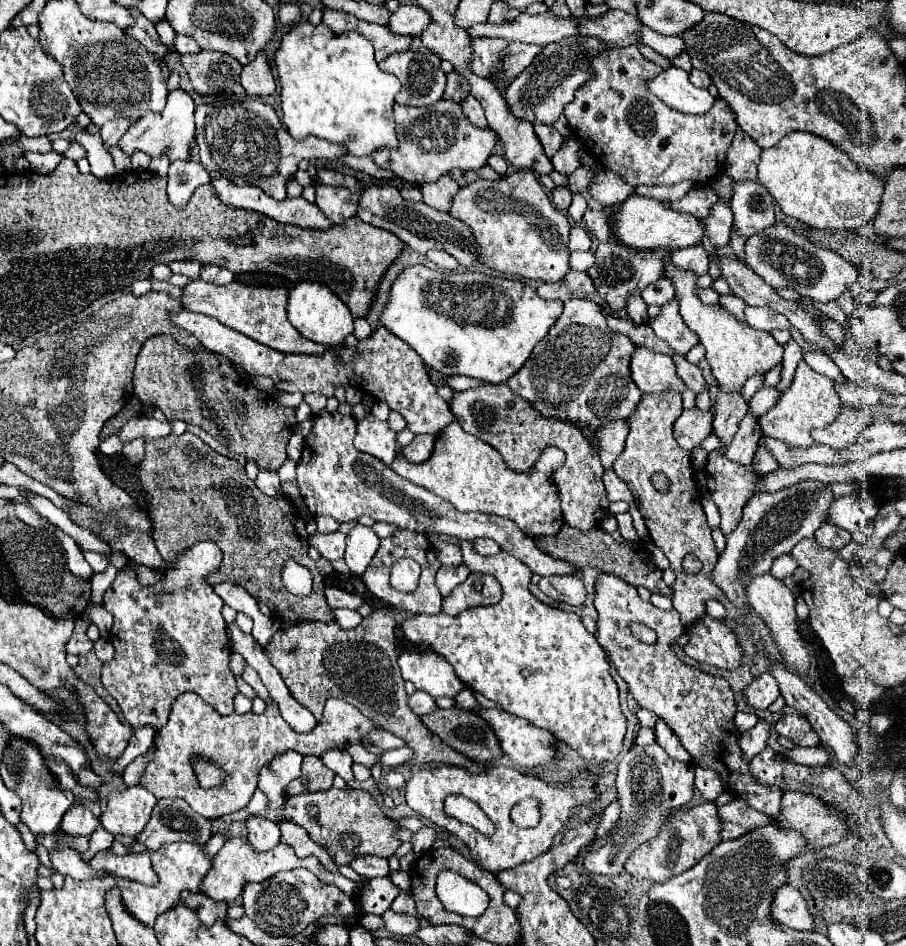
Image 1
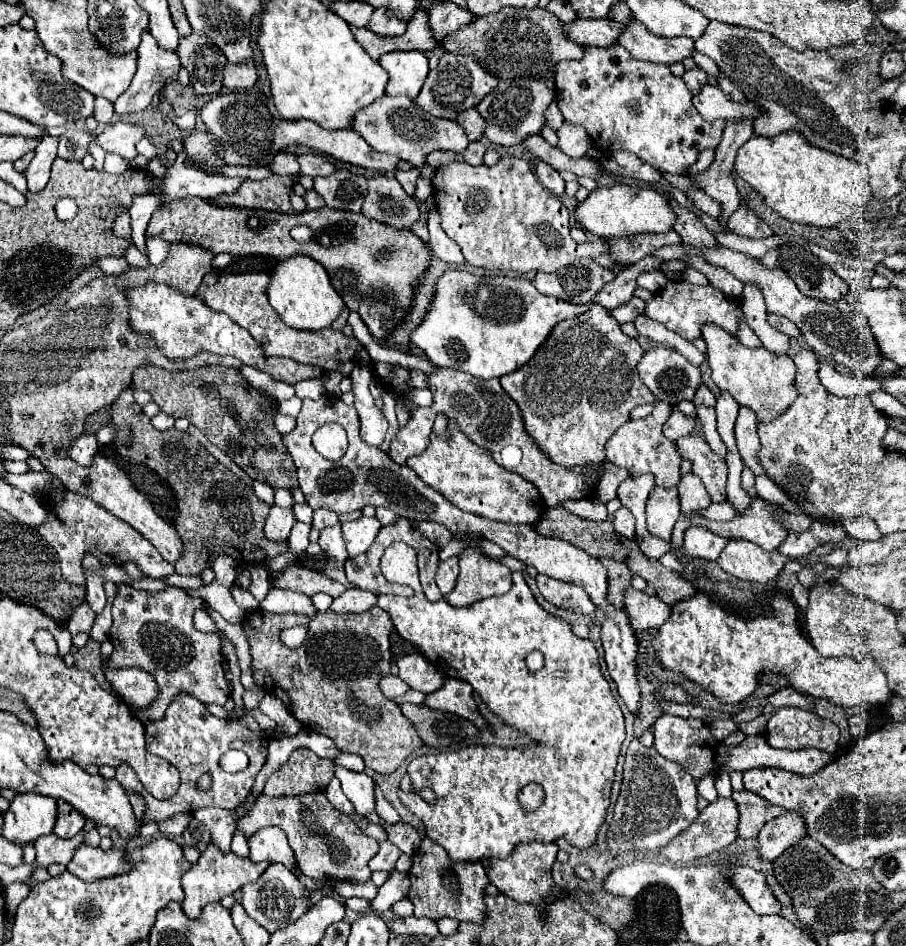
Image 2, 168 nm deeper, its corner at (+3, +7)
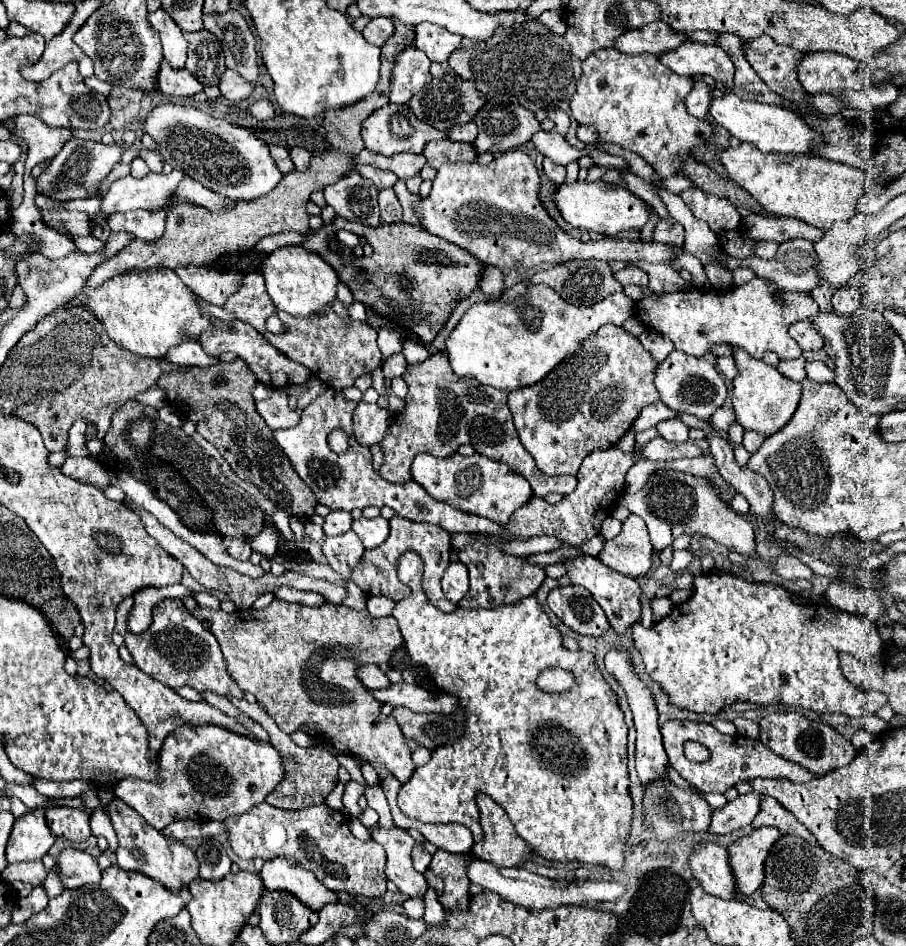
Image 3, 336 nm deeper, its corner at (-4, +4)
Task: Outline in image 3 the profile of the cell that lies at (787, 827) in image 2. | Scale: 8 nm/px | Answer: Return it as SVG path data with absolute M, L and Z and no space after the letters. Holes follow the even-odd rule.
M760 827L752 833L736 839L728 847L730 869L734 875L736 893L740 897L752 895L764 881L764 859L768 857L770 847L780 839L780 831L772 827Z

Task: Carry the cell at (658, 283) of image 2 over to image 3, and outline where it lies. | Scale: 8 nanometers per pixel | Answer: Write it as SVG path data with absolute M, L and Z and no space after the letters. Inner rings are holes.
M626 265L624 269L620 269L618 273L614 273L614 279L620 281L624 287L626 285L640 285L640 287L646 287L648 285L648 275L636 267L636 265Z

